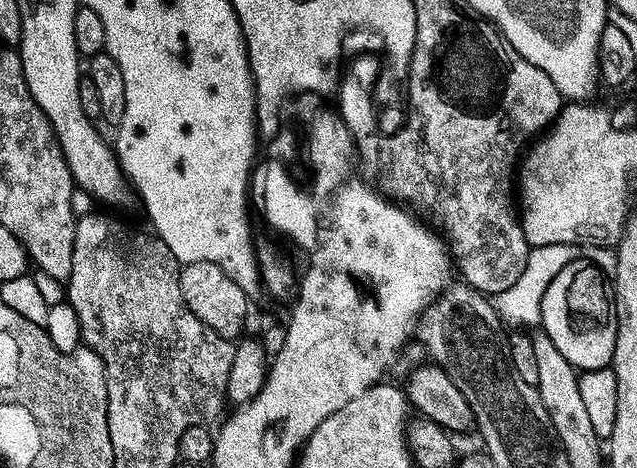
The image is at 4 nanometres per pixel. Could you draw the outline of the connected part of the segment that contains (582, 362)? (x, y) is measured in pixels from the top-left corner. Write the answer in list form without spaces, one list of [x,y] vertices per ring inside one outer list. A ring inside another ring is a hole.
[[[576,260],[561,268],[561,272],[553,276],[553,284],[549,284],[543,297],[541,330],[549,336],[549,340],[553,340],[557,352],[561,352],[561,356],[565,356],[565,360],[569,360],[576,371],[608,369],[613,356],[613,340],[617,336],[617,316],[611,302],[611,287],[604,271],[590,260]]]

